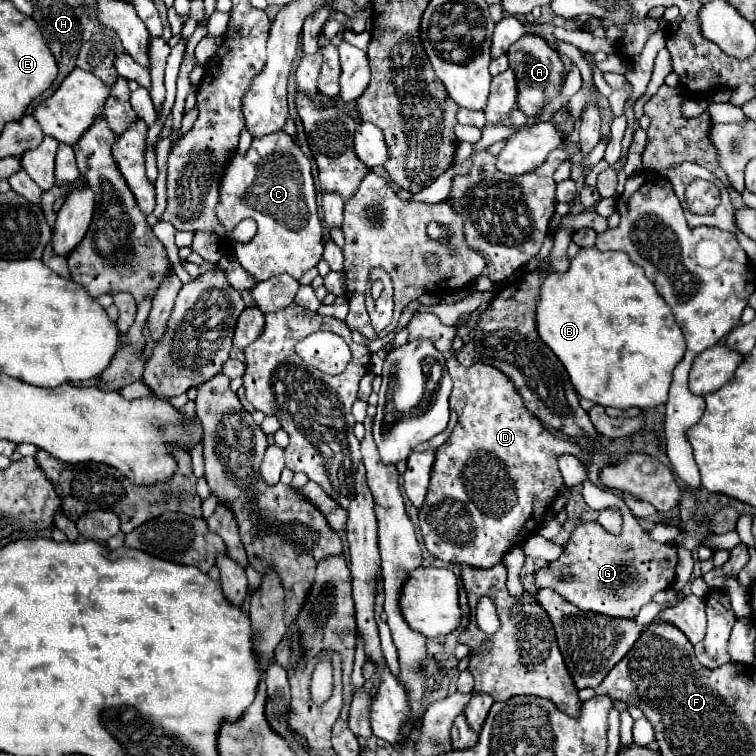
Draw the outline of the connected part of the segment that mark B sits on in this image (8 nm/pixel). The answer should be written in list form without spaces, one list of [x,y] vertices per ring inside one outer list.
[[[595,246],[581,248],[571,260],[569,270],[549,272],[539,290],[535,324],[539,338],[563,362],[581,398],[621,410],[631,406],[645,410],[667,402],[671,372],[685,352],[685,338],[653,282],[645,276],[643,268],[625,256],[625,252],[599,252]]]

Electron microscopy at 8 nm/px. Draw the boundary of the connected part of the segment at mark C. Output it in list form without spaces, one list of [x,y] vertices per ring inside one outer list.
[[[253,138],[245,156],[235,154],[225,170],[225,180],[221,180],[221,204],[217,206],[217,216],[227,234],[243,218],[253,218],[257,222],[257,234],[251,242],[241,244],[229,238],[237,260],[257,282],[283,272],[299,280],[321,260],[323,234],[315,208],[311,160],[293,140]]]

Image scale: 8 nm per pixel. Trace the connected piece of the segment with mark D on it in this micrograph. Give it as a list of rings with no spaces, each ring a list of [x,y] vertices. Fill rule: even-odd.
[[[455,358],[447,360],[447,370],[453,380],[451,408],[459,414],[457,426],[449,440],[437,448],[437,458],[431,472],[431,486],[425,502],[419,510],[419,526],[427,550],[447,564],[469,564],[475,568],[495,566],[515,544],[521,544],[527,536],[535,534],[543,526],[543,516],[563,478],[557,468],[559,454],[575,454],[582,463],[590,458],[592,449],[571,444],[565,438],[557,438],[543,428],[523,406],[513,384],[495,368],[481,362],[465,368]]]

